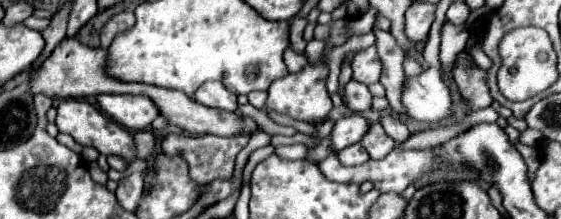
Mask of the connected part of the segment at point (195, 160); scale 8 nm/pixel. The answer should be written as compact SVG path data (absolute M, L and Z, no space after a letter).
M168 135L162 139L162 151L166 155L180 155L190 169L190 179L196 183L206 183L214 179L230 179L234 171L234 159L238 151L248 143L250 135L234 135L234 137L214 137L214 135L204 135L204 137L186 137L186 135Z

